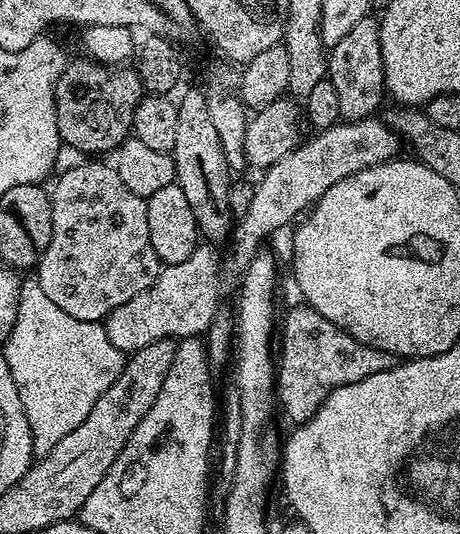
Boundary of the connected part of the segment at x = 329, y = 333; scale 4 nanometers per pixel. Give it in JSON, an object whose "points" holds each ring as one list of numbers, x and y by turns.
{"points":[[299,302,281,320,274,395,281,412,283,408,284,414,292,420,292,425,298,426,317,414,333,390,361,382,361,378,381,374,387,368,394,368,396,363,397,357,393,354,365,346,365,342,357,342,357,338,341,330,341,326,329,322,325,314,317,314,317,310,310,308,307,303]]}

